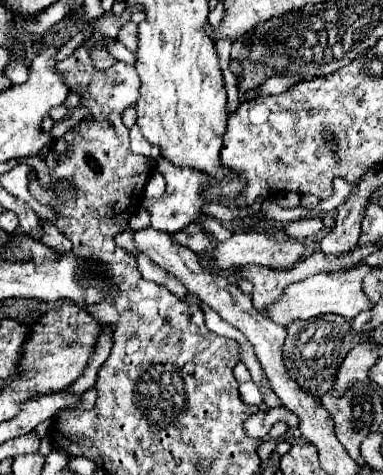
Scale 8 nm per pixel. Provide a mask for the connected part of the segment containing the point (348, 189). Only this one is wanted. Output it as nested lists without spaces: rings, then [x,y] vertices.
[[[337,177],[333,180],[333,194],[329,199],[322,200],[319,203],[319,211],[331,211],[337,209],[339,205],[343,205],[347,201],[349,195],[353,195],[357,189],[355,183],[347,183],[345,179]]]

